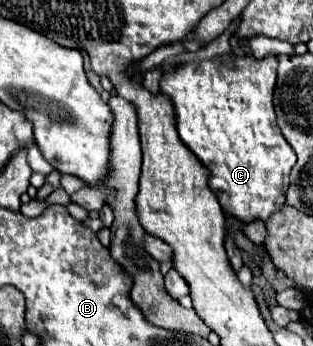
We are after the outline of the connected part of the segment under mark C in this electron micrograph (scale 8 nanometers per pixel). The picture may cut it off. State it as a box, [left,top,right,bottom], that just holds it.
[161,56,297,224]

